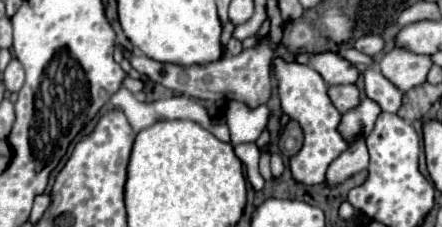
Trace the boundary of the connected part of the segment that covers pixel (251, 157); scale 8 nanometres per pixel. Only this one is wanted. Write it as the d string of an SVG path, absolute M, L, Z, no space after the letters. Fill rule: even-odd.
M241 143L241 145L237 145L235 147L235 155L241 159L241 163L245 165L245 169L247 169L247 179L251 181L251 185L253 185L253 189L255 191L259 191L259 189L263 189L263 177L259 175L259 169L257 169L257 165L259 165L259 149L257 149L257 145L255 143Z

